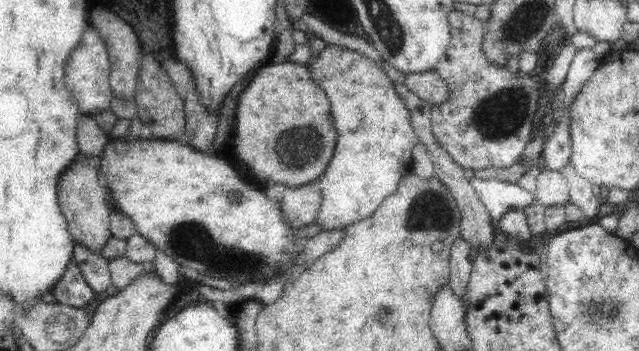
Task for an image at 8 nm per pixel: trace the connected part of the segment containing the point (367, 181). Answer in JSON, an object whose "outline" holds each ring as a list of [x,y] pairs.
{"outline":[[[329,44],[319,56],[311,58],[307,66],[312,80],[329,99],[330,114],[337,131],[337,146],[331,162],[318,178],[322,201],[315,224],[319,225],[321,231],[343,230],[355,221],[370,217],[396,191],[400,178],[411,172],[412,150],[418,138],[410,121],[409,109],[395,91],[396,85],[375,61],[357,50]]]}

